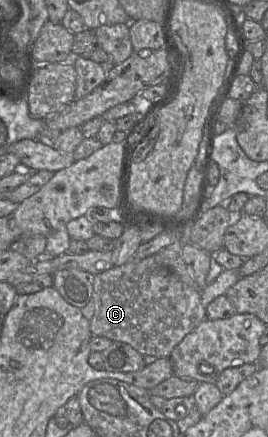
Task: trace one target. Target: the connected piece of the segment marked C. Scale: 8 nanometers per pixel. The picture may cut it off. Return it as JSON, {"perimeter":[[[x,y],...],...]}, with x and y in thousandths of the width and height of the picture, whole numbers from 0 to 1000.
{"perimeter":[[[575,584],[422,609],[351,629],[351,719],[336,732],[336,757],[343,767],[474,785],[530,812],[627,819],[649,794],[769,730],[769,705],[750,693],[746,670],[746,664],[694,652],[627,613],[590,604]]]}

